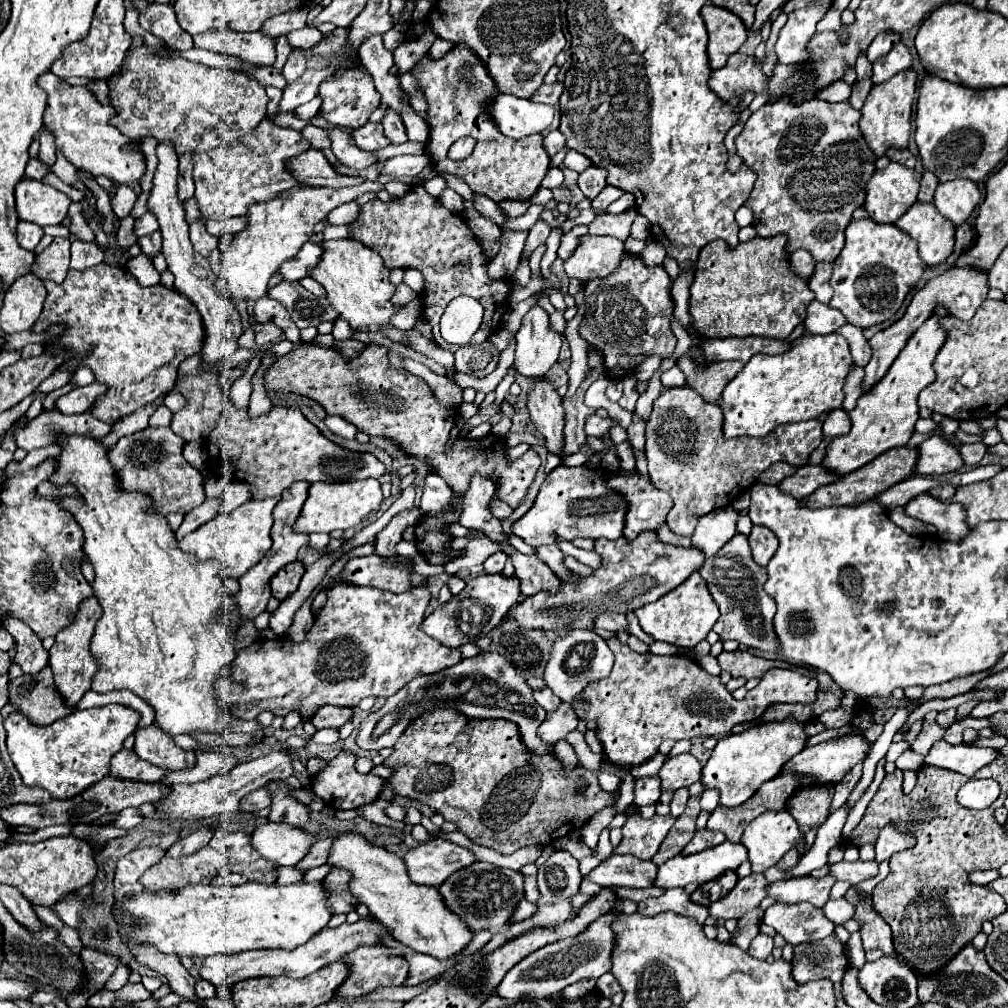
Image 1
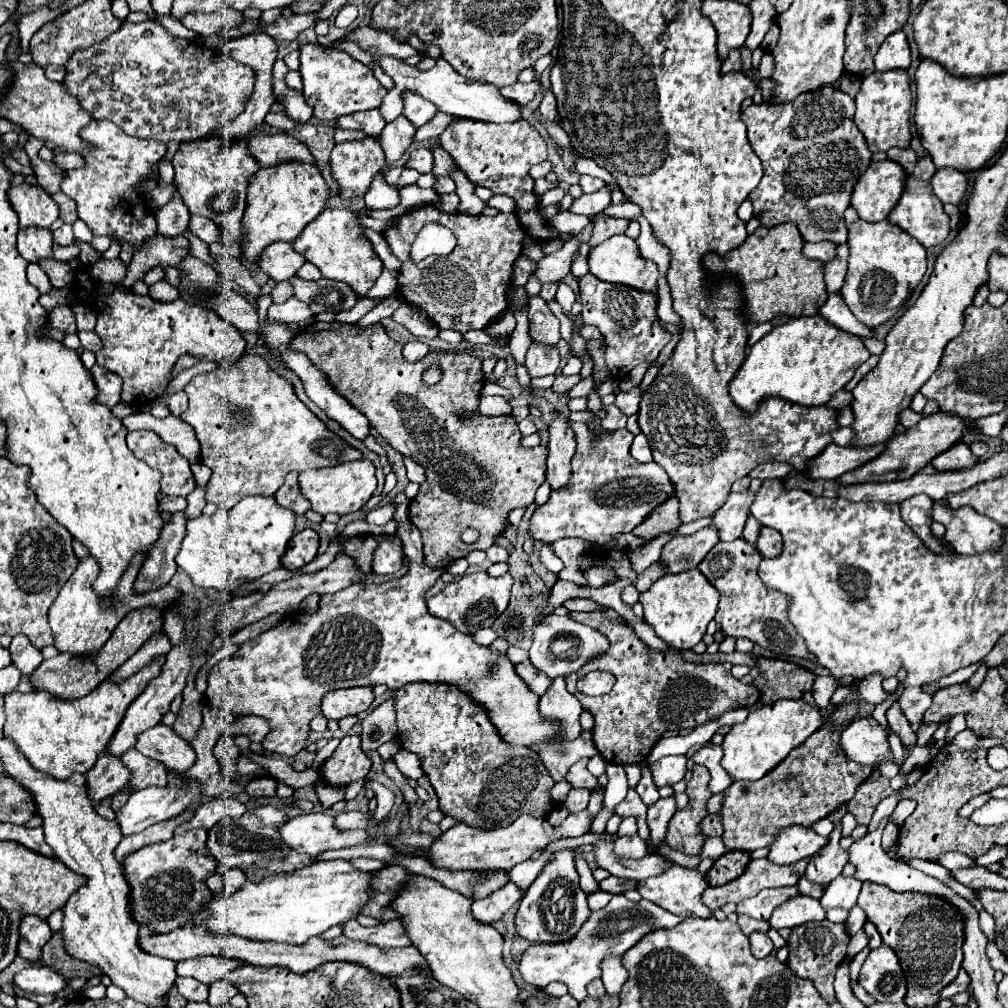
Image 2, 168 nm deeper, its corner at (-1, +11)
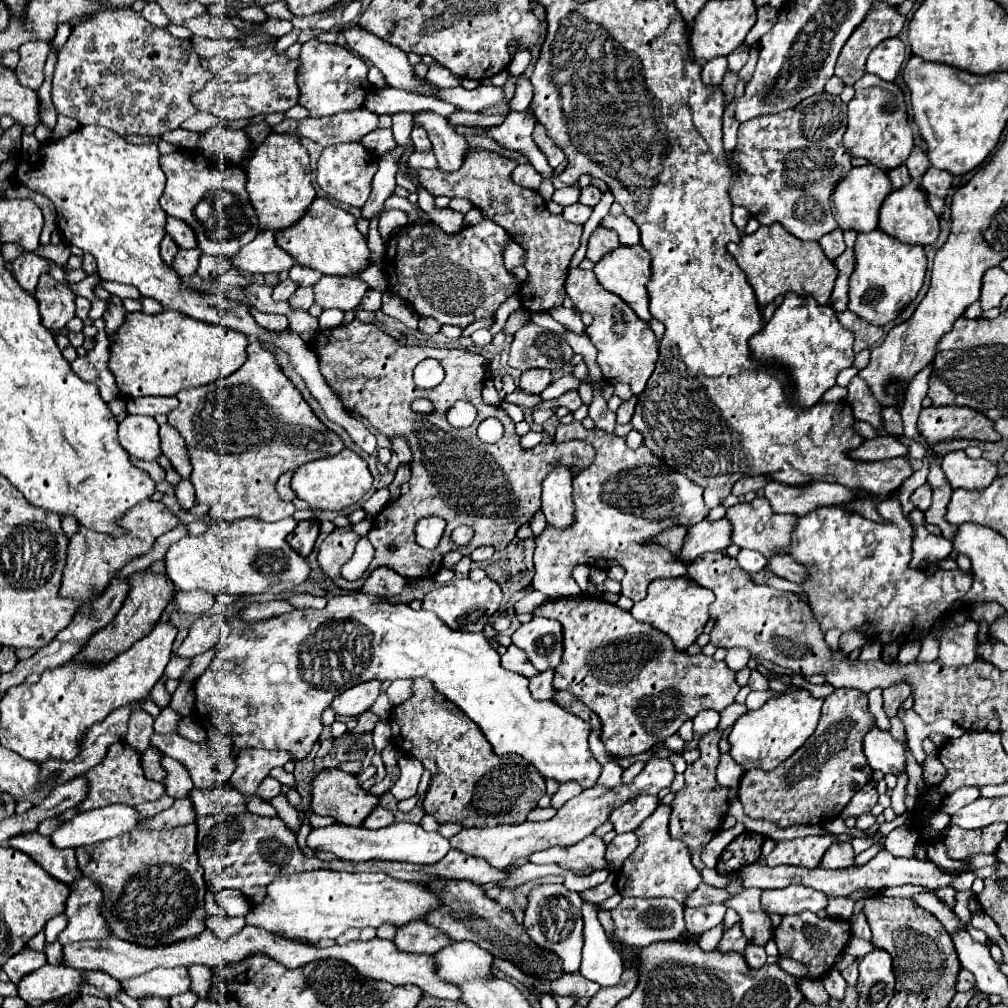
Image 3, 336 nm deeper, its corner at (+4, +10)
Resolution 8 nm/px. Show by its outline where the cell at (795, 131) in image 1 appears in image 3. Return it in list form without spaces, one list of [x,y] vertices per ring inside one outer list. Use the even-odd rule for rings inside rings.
[[[825,91],[805,99],[795,109],[755,117],[751,121],[741,123],[739,141],[733,155],[733,171],[739,175],[739,179],[729,189],[731,203],[745,207],[761,225],[771,225],[779,221],[797,239],[819,241],[823,235],[831,233],[837,227],[835,219],[831,217],[829,197],[835,185],[851,169],[851,153],[841,143],[845,127],[847,127],[847,105],[839,97],[829,95]]]

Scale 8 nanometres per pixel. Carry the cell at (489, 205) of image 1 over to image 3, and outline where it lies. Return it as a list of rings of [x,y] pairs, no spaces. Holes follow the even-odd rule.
[[[415,125],[413,131],[411,131],[411,141],[415,145],[417,151],[427,151],[431,147],[431,141],[427,137],[427,131],[421,127],[421,125]]]

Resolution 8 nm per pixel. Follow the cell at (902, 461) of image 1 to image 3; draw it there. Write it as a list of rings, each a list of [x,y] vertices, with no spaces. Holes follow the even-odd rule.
[[[927,407],[919,415],[919,433],[935,445],[945,439],[963,437],[979,441],[999,441],[1001,435],[993,429],[993,421],[971,407]]]

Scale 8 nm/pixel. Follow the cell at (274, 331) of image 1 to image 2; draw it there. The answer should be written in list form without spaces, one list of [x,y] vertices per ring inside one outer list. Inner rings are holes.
[[[292,298],[292,300],[286,300],[282,304],[272,304],[268,308],[268,318],[274,320],[274,322],[280,322],[280,324],[290,324],[290,322],[302,322],[302,320],[308,320],[312,316],[310,308]]]

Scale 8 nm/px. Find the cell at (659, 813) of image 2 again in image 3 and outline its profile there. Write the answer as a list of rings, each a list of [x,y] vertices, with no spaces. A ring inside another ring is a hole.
[[[661,803],[655,813],[635,829],[639,845],[617,873],[617,889],[623,897],[673,897],[683,903],[701,883],[701,873],[691,865],[687,845],[683,845],[683,841],[673,841],[667,831],[669,815],[671,807]]]

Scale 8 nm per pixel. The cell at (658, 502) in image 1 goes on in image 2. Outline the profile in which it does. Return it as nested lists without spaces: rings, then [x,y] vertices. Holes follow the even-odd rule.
[[[670,496],[666,502],[662,502],[658,508],[654,508],[648,518],[638,524],[632,532],[644,540],[652,540],[662,532],[670,532],[680,526],[678,518],[678,500],[676,496]]]

